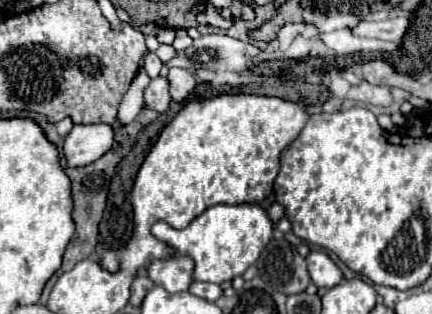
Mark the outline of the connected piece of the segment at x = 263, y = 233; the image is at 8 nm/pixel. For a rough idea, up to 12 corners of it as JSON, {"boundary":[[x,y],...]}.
{"boundary":[[213,205],[151,233],[195,261],[195,279],[243,275],[273,239],[259,205]]}

